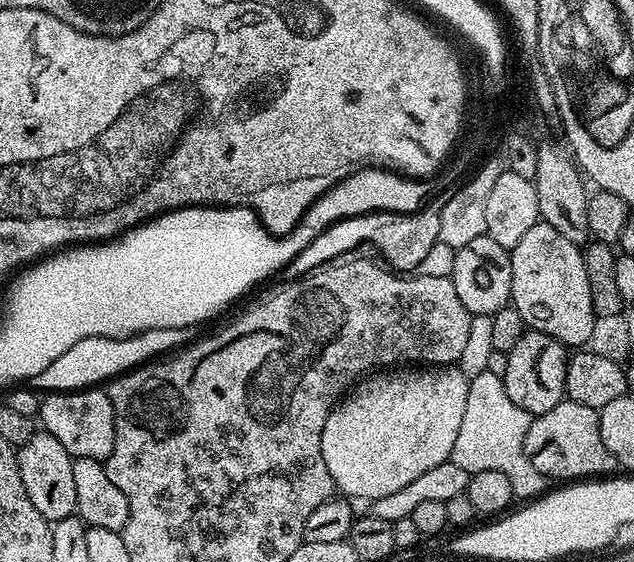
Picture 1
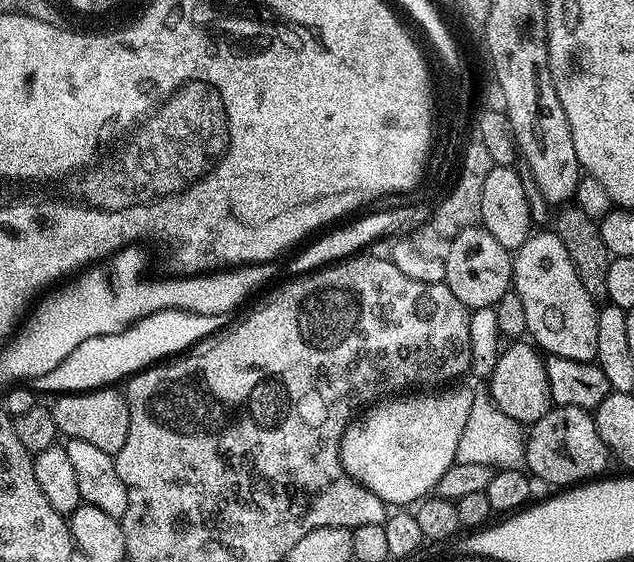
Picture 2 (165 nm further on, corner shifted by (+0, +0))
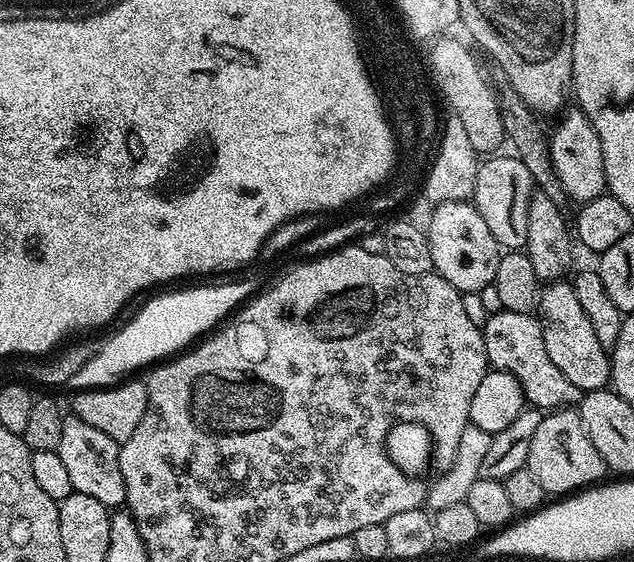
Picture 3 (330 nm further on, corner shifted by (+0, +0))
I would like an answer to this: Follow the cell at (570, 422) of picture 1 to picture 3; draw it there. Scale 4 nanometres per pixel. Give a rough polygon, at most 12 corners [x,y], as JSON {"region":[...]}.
{"region":[[552,410],[526,467],[556,498],[606,475],[576,410]]}

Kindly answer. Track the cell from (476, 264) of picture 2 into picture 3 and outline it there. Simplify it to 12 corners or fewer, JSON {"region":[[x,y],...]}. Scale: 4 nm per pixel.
{"region":[[448,200],[426,235],[462,294],[495,281],[502,249],[475,204]]}

